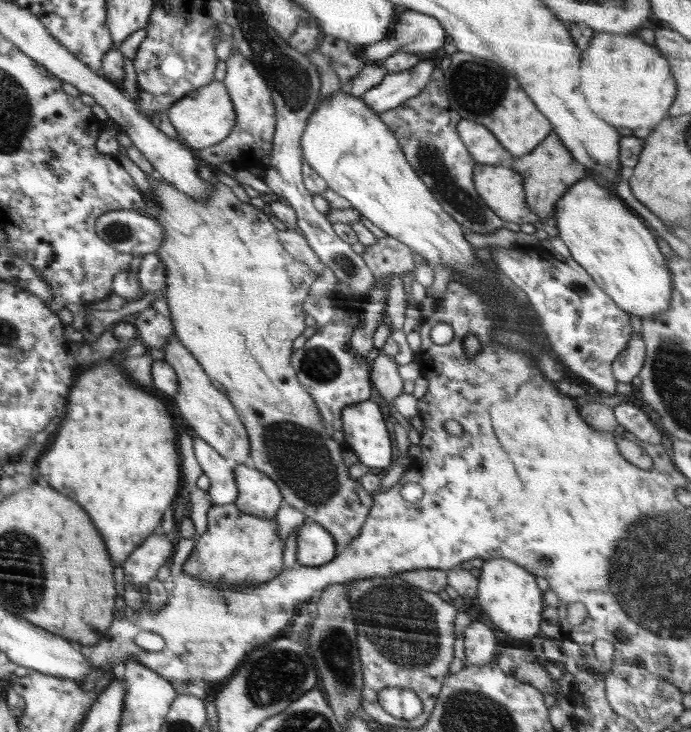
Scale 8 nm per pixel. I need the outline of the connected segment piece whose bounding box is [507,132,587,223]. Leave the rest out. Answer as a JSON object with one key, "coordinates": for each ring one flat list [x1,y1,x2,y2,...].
{"coordinates":[[551,132,548,138,540,143,534,151,529,152,528,155,513,158,507,165,524,176,526,201,529,208,542,218,544,223,554,219,558,199,561,199,565,192,580,179,587,176,585,165,580,164,572,157,570,151,561,143,556,132]]}

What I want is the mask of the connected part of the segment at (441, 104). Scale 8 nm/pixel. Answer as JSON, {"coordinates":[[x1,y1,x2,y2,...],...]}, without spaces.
{"coordinates":[[435,70,430,78,428,85,422,89,420,94,405,100,400,106,392,108,380,114,382,120,386,120,386,124,390,124,390,128,394,128,394,136,398,136,398,140,402,140,402,148,406,148,406,158,410,164,414,164,414,168,418,168,418,172,422,172,422,180,426,180,426,185,432,190,437,200,442,204,445,212,453,218,457,224,460,224,465,232,476,232,476,234,492,234,504,226,504,221,493,212,481,199,481,195,476,189,476,173,474,167,477,161,472,157,472,153,466,148,464,141,457,132,457,124,462,119,458,113,450,108,447,92,444,87,444,71]]}

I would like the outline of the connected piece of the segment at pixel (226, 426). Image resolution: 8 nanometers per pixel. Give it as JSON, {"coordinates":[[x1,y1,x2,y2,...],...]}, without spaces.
{"coordinates":[[173,334,169,338,164,352,163,360,176,370,180,379,180,390,171,399,182,422,194,436,210,444,226,461,237,465,247,464,252,456,252,442,249,441,249,434,235,405,229,397,212,385,212,378,201,367,197,357,193,356,177,336]]}

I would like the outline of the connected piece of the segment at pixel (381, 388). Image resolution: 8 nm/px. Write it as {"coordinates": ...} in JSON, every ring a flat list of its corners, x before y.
{"coordinates":[[377,351,371,356,373,363,373,385,387,402,403,393,402,377,397,374,398,364,393,357]]}

